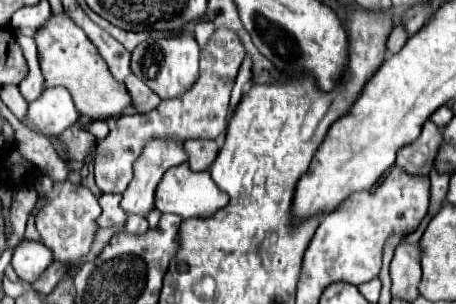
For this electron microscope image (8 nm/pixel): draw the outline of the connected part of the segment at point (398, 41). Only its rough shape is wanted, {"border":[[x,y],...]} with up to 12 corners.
{"border":[[396,26],[388,38],[388,50],[396,54],[406,44],[408,32]]}

